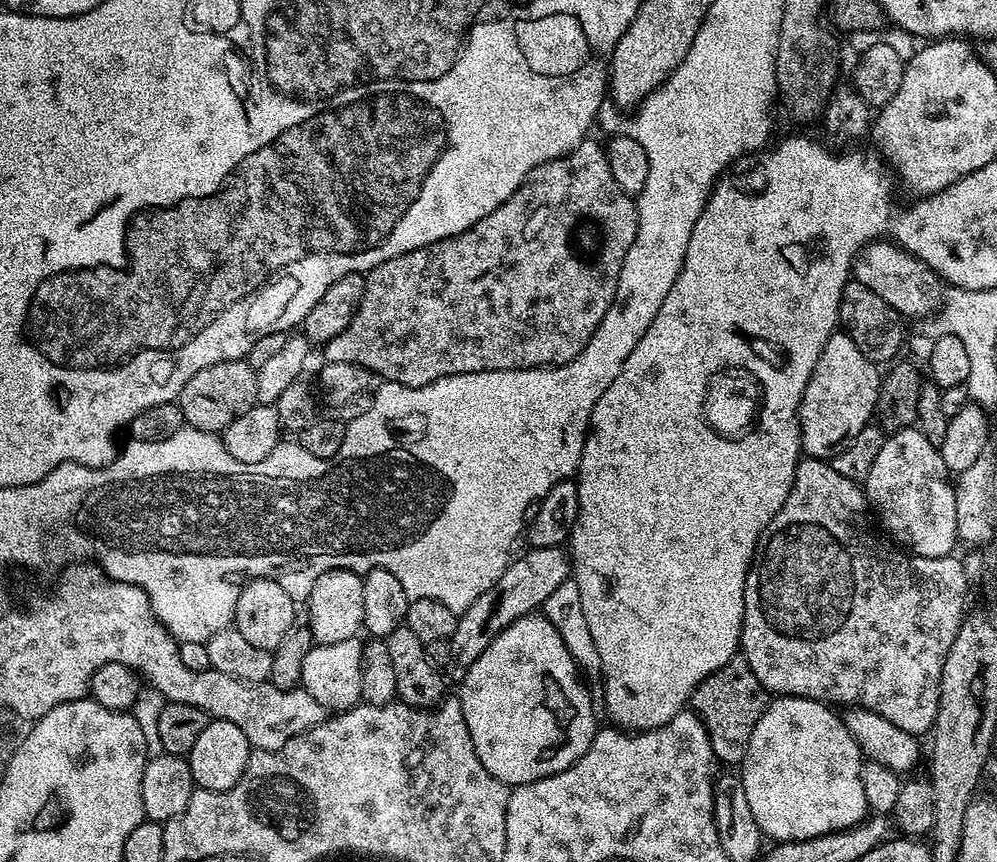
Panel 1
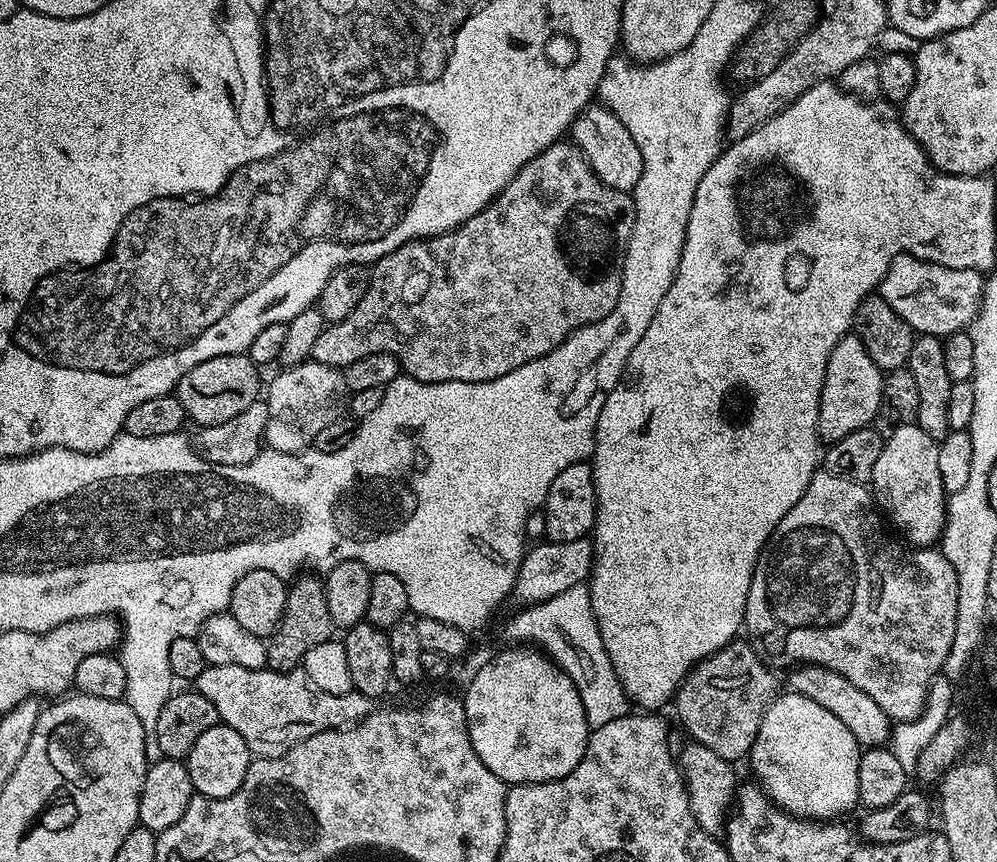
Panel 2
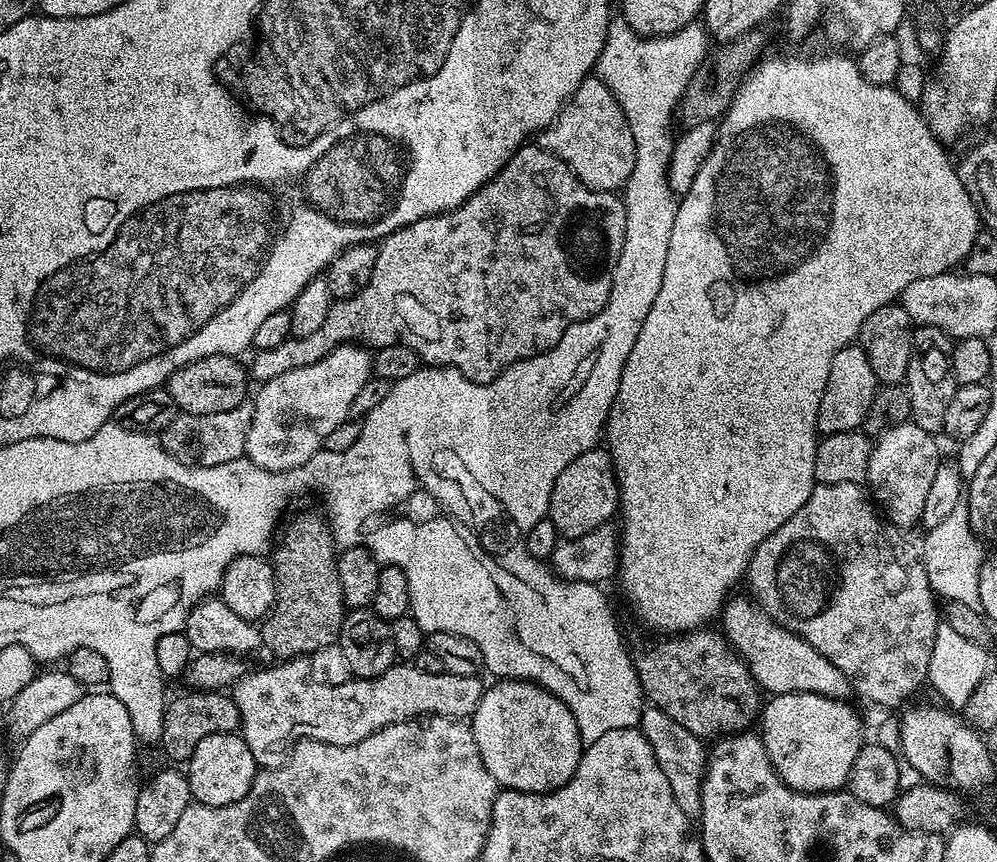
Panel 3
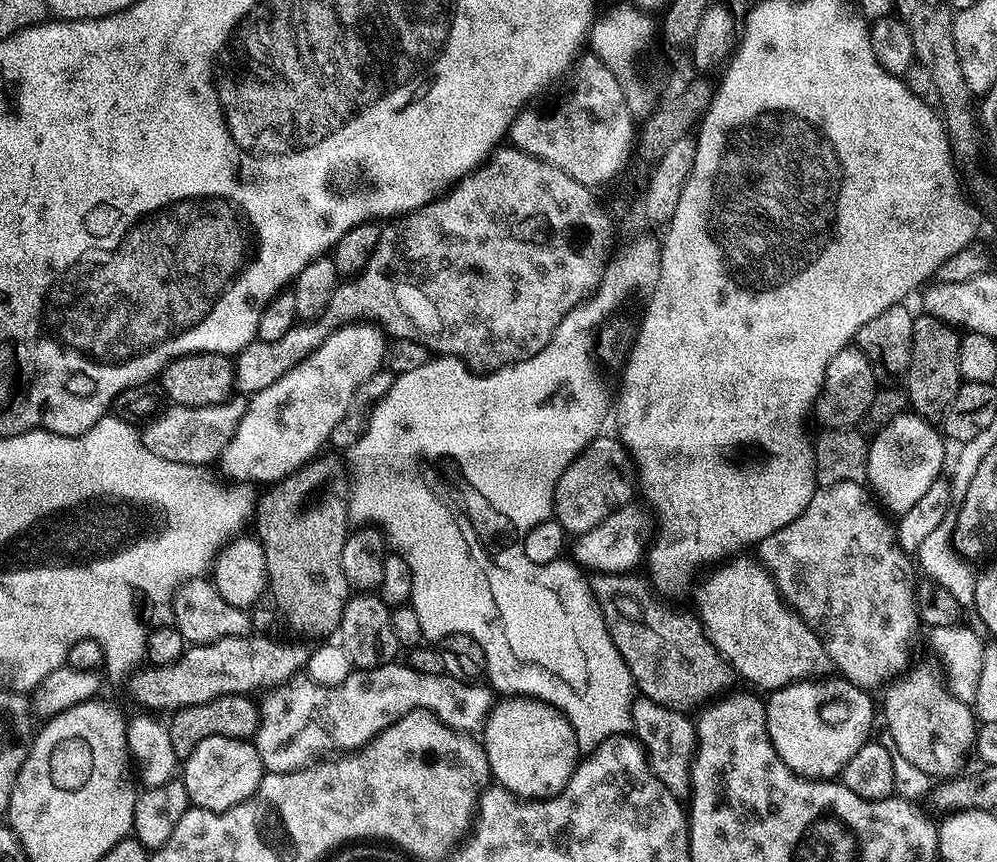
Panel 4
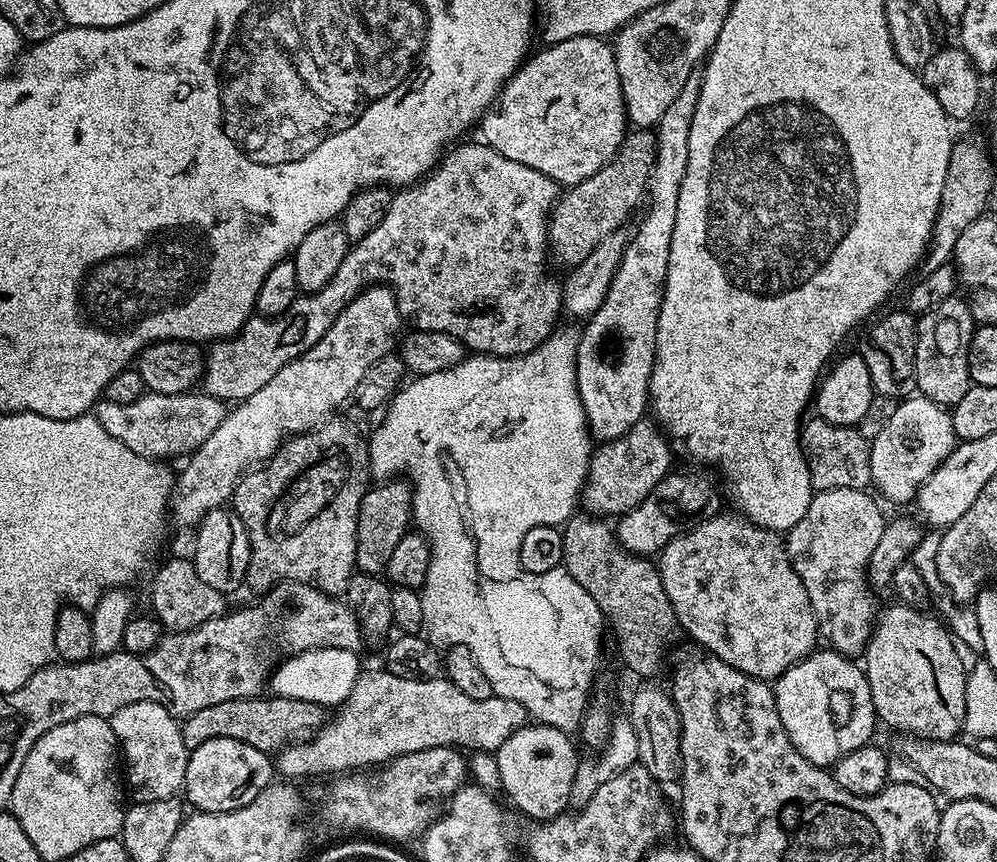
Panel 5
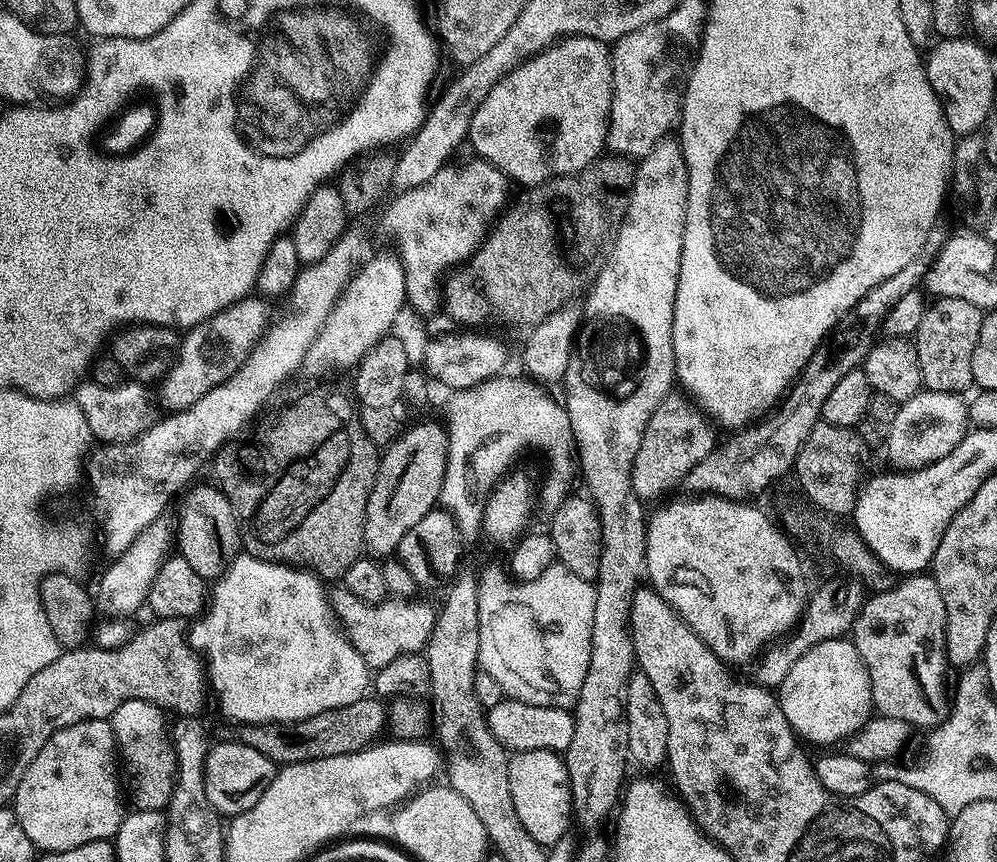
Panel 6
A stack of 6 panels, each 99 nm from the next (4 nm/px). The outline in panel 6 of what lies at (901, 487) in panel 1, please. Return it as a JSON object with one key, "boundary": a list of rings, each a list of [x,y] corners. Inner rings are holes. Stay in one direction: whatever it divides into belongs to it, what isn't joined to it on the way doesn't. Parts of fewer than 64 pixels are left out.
{"boundary":[[[921,390],[897,407],[894,427],[890,429],[886,445],[888,460],[892,463],[889,465],[896,470],[930,466],[938,462],[938,458],[946,458],[969,431],[968,405],[957,393]]]}

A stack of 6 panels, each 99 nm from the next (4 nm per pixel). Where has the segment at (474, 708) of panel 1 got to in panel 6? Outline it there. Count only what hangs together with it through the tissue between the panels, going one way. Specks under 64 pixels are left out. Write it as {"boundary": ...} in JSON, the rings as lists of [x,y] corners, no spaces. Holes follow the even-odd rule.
{"boundary":[[[526,750],[515,753],[509,759],[508,769],[510,770],[510,794],[514,797],[514,810],[518,810],[518,818],[522,826],[534,838],[534,842],[551,846],[556,844],[568,832],[568,827],[573,827],[572,815],[572,791],[568,785],[568,771],[564,765],[564,758],[561,753],[551,750]]]}

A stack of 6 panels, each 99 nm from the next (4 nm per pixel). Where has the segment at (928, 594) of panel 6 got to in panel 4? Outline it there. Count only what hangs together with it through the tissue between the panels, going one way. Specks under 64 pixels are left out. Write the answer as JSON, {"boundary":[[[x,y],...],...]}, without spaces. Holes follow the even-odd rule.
{"boundary":[[[912,666],[897,675],[882,692],[883,727],[902,756],[919,770],[931,778],[952,778],[963,769],[960,767],[964,759],[973,751],[978,721],[973,709],[955,697],[945,677],[939,674],[928,668]]]}

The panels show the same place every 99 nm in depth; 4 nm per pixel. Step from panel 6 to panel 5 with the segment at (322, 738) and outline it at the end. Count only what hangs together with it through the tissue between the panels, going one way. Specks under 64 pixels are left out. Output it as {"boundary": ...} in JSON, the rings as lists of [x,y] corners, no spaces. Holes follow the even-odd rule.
{"boundary":[[[275,694],[218,702],[215,706],[198,710],[198,714],[183,717],[180,724],[182,742],[186,742],[186,746],[191,750],[202,746],[202,742],[210,742],[210,738],[238,738],[238,742],[246,742],[246,746],[254,746],[254,750],[276,754],[289,744],[311,740],[326,723],[324,712],[325,709],[314,702],[291,700]]]}

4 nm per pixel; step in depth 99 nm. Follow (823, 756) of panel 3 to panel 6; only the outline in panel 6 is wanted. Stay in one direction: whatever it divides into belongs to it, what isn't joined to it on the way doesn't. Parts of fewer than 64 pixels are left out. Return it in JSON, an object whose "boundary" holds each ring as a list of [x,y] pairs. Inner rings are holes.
{"boundary":[[[848,638],[822,641],[806,650],[778,687],[778,699],[792,731],[809,745],[836,746],[839,740],[847,741],[874,712],[870,674]]]}

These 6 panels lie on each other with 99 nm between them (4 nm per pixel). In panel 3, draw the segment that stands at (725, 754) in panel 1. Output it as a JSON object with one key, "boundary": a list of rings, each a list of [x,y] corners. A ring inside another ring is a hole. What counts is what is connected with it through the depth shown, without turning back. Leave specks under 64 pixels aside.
{"boundary":[[[712,630],[672,634],[661,639],[664,640],[661,644],[648,644],[634,652],[634,663],[645,697],[655,707],[670,714],[674,722],[682,722],[690,734],[699,736],[705,742],[712,742],[751,729],[757,723],[762,712],[762,689],[727,639],[719,631],[708,631]]]}

